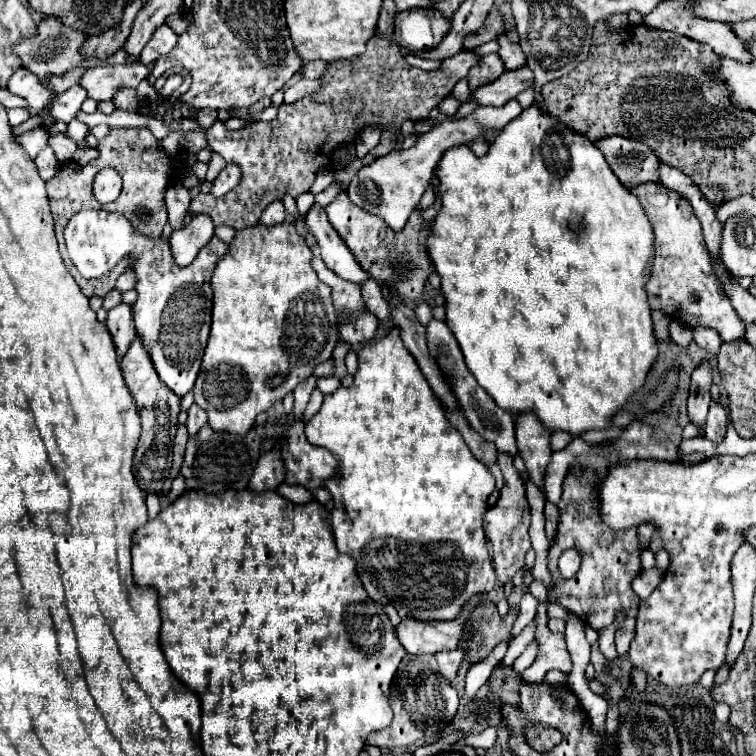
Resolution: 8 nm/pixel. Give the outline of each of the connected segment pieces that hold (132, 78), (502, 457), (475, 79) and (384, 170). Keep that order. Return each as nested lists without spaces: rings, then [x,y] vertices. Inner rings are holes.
[[[98,64],[88,68],[80,78],[80,86],[88,92],[88,98],[110,100],[120,86],[136,88],[144,78],[148,78],[150,68],[144,64]]]
[[[498,452],[498,466],[504,474],[504,488],[500,490],[500,498],[494,506],[486,510],[482,516],[482,526],[486,532],[486,538],[492,548],[492,558],[494,558],[494,570],[498,574],[498,580],[502,584],[510,582],[514,574],[524,566],[524,556],[530,550],[530,536],[528,536],[528,526],[530,526],[530,506],[526,500],[526,490],[524,482],[518,474],[518,470],[512,464],[512,456]]]
[[[486,54],[486,56],[480,58],[480,64],[472,66],[472,70],[468,72],[468,84],[470,84],[472,90],[476,90],[482,84],[494,82],[504,70],[506,68],[504,68],[498,54]]]
[[[508,100],[500,108],[480,106],[472,114],[468,114],[466,118],[444,120],[442,124],[436,124],[430,132],[422,134],[412,148],[390,152],[390,154],[386,154],[382,158],[376,158],[372,164],[364,166],[360,170],[360,174],[350,182],[346,194],[350,196],[350,200],[356,206],[366,210],[368,214],[380,216],[382,220],[386,220],[386,224],[394,232],[400,232],[404,228],[404,224],[408,222],[410,214],[414,212],[416,204],[420,202],[424,190],[430,186],[434,168],[436,168],[440,156],[448,148],[470,144],[470,142],[474,142],[478,138],[486,138],[488,130],[502,130],[508,122],[512,122],[520,114],[522,114],[522,106],[518,104],[518,100]]]

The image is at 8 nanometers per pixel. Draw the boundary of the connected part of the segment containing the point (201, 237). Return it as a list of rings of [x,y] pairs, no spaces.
[[[196,214],[186,226],[182,226],[180,230],[174,230],[170,236],[174,262],[178,266],[188,266],[212,236],[214,236],[214,224],[210,216]]]

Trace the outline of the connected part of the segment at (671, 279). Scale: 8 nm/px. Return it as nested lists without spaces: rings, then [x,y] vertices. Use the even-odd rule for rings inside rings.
[[[648,182],[630,188],[638,196],[652,228],[654,228],[654,264],[652,276],[646,282],[648,304],[652,310],[660,310],[672,320],[688,326],[706,326],[720,334],[724,342],[744,338],[744,322],[736,316],[726,292],[720,288],[718,278],[712,272],[710,252],[702,238],[702,228],[694,216],[690,204],[680,194],[664,188],[660,182]]]

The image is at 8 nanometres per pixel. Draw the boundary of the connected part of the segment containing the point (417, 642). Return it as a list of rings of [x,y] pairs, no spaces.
[[[476,594],[468,600],[466,608],[452,622],[416,622],[412,618],[398,626],[398,638],[410,654],[438,654],[442,650],[456,650],[462,638],[470,612],[482,602],[484,594]]]

